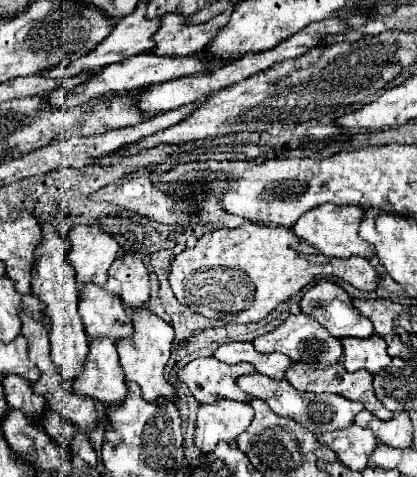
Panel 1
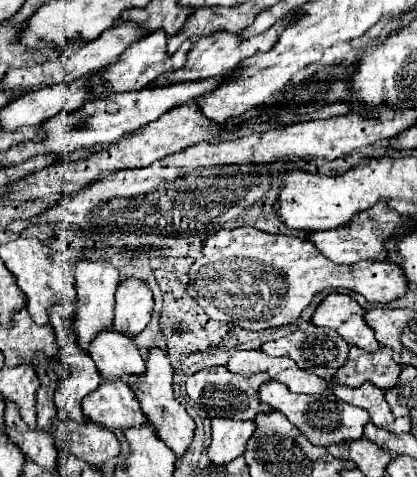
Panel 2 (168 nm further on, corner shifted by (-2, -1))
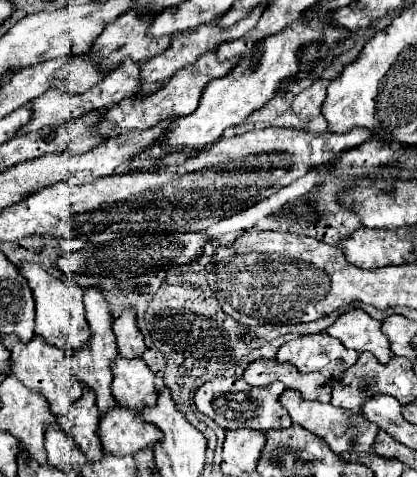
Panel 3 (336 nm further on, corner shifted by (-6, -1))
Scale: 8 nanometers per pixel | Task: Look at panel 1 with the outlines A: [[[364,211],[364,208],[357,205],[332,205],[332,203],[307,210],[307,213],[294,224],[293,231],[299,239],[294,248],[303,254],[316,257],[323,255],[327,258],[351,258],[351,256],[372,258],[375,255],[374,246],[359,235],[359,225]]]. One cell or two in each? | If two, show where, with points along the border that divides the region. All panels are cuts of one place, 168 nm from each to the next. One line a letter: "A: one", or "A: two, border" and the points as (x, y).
A: one

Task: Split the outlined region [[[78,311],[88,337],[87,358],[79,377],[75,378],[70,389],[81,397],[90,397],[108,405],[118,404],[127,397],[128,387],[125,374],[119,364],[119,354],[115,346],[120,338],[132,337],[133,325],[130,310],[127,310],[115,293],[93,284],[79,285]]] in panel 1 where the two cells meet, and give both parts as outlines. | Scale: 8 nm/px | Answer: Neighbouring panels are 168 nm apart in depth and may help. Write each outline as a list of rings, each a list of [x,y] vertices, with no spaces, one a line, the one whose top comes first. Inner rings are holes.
[[[93,284],[79,285],[78,311],[84,324],[86,337],[89,341],[95,338],[108,338],[120,341],[120,338],[132,337],[133,325],[130,310],[127,310],[120,297],[115,293]]]
[[[95,338],[89,341],[87,358],[79,377],[70,389],[81,397],[90,397],[108,405],[118,404],[127,397],[125,374],[119,364],[119,354],[114,341]]]

